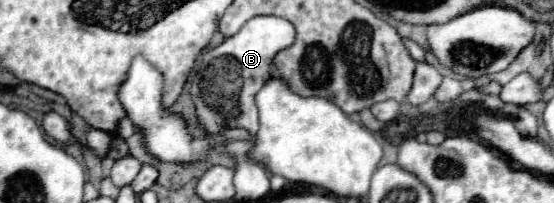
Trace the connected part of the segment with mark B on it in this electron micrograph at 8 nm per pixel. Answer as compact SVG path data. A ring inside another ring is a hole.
M252 17L234 37L228 37L220 47L204 51L202 69L198 69L198 83L194 83L190 89L200 127L204 131L214 133L222 125L246 127L252 133L258 131L258 109L254 105L254 93L266 79L272 77L274 55L290 47L290 43L294 43L294 35L294 25L282 17Z

